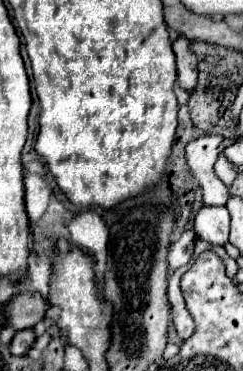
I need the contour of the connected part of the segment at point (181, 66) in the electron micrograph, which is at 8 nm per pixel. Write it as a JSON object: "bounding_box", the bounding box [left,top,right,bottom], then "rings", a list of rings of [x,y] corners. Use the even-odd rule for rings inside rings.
{"bounding_box":[173,39,197,93],"rings":[[[177,39],[173,43],[173,51],[177,57],[179,85],[183,91],[191,93],[197,87],[197,57],[185,39]]]}

